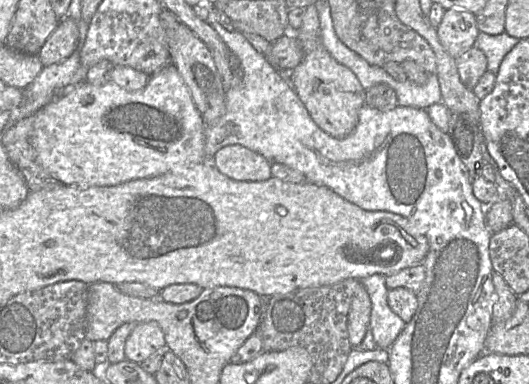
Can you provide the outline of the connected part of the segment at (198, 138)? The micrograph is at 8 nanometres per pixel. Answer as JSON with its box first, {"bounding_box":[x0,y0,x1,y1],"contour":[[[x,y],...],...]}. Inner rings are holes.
{"bounding_box":[31,63,207,188],"contour":[[[171,63],[150,76],[146,86],[138,91],[126,91],[110,80],[100,86],[94,86],[84,81],[69,88],[62,96],[55,97],[35,113],[31,144],[36,150],[37,159],[40,165],[60,183],[78,188],[105,187],[119,185],[136,179],[157,177],[173,169],[190,167],[207,161],[205,155],[204,129],[205,122],[193,102],[190,91],[180,76],[177,67]]]}

